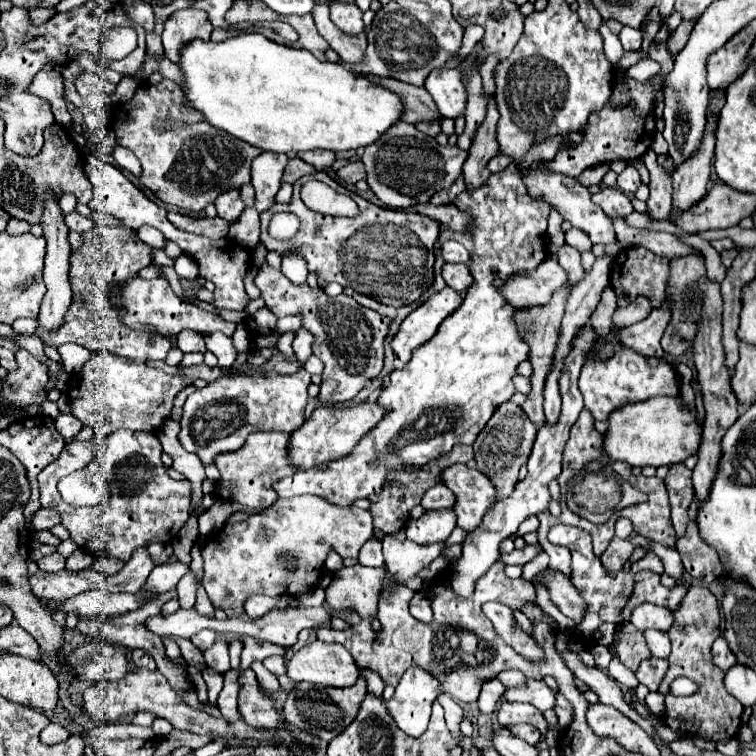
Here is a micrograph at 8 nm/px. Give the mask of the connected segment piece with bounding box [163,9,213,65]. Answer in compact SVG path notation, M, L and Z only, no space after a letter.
M187 9L187 11L173 13L165 21L165 31L163 31L165 57L179 65L179 49L183 49L193 39L209 41L211 31L213 31L213 25L209 23L205 11Z

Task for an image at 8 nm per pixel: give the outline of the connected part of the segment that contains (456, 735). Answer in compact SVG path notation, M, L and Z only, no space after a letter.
M439 695L437 697L437 701L441 703L441 707L445 709L445 723L447 723L447 729L451 731L451 735L453 735L453 739L457 741L457 745L461 745L461 739L463 739L463 735L461 735L461 729L459 729L459 723L461 723L461 719L463 719L463 709L461 709L461 705L457 703L457 701L453 701L449 695Z

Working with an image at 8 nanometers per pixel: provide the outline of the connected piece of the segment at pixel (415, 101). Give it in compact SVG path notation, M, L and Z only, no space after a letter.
M371 77L373 81L379 81L383 87L391 89L393 93L397 93L403 99L405 105L405 115L403 121L417 125L421 121L443 121L443 115L439 113L435 101L431 99L431 95L427 93L425 87L415 87L411 83L403 83L403 81L395 81L395 79L383 79L383 77Z

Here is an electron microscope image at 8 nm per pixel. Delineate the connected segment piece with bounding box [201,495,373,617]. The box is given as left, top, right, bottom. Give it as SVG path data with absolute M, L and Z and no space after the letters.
M301 495L291 499L279 499L273 507L259 515L251 515L243 521L231 523L225 521L221 531L211 533L201 549L203 563L205 563L205 575L203 575L203 587L213 603L213 607L223 609L227 617L241 617L243 603L249 595L291 595L299 597L311 589L315 589L317 579L321 577L323 561L327 557L327 551L335 549L341 557L357 557L359 549L365 541L369 541L373 535L373 523L371 513L357 507L335 507L333 503L327 503L325 499L319 499L315 495Z

